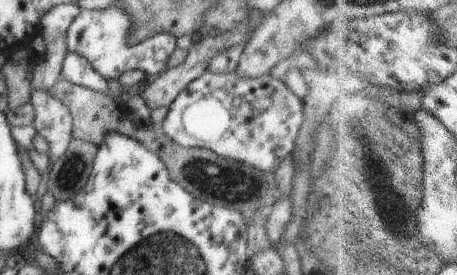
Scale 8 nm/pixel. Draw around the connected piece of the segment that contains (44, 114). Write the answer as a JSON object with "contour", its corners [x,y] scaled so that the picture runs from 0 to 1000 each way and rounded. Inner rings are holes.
{"contour":[[[72,327],[66,367],[77,396],[72,458],[107,520],[105,585],[116,596],[147,549],[160,509],[153,404],[147,382],[101,331]]]}

